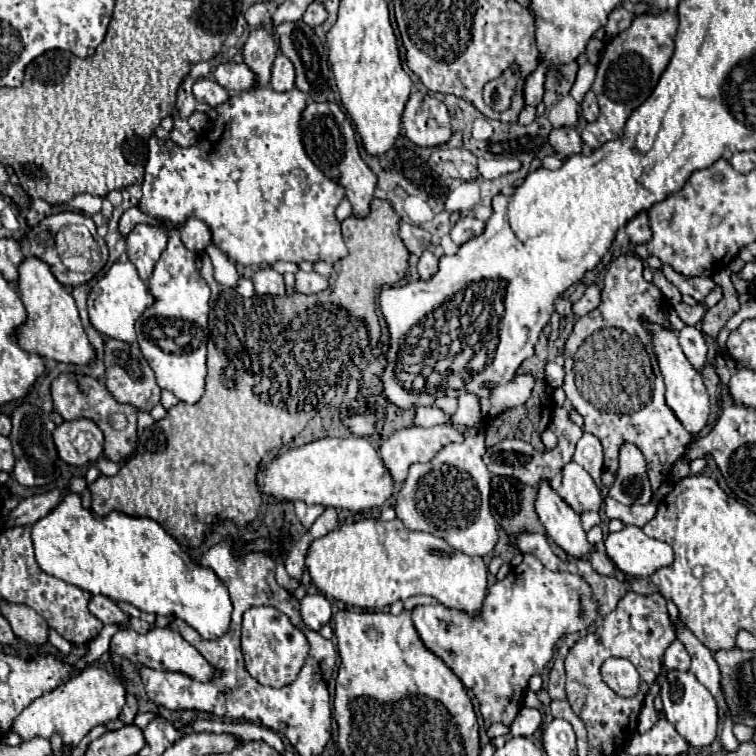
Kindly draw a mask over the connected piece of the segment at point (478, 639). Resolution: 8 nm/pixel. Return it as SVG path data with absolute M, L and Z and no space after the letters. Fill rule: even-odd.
M524 554L522 564L514 566L504 580L488 590L478 614L466 614L442 604L412 610L412 622L422 642L474 692L486 726L492 722L510 726L524 704L524 692L532 672L544 672L544 666L554 656L556 642L566 632L584 632L596 618L598 604L590 586L576 574L548 570L532 554ZM578 610L584 610L584 614L580 616ZM478 616L486 622L474 624Z

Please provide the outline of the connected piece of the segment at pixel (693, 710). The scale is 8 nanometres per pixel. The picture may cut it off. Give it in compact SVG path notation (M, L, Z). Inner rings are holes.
M670 670L665 682L661 685L660 696L664 700L666 718L676 726L678 734L694 748L710 746L718 732L718 706L708 688L698 682L694 672L676 672Z

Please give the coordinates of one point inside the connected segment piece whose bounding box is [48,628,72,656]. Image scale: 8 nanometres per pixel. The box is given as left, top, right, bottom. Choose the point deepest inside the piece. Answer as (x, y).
(62, 644)

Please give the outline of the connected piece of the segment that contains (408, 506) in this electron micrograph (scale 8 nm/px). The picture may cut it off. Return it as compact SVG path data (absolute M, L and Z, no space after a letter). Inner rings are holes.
M478 424L470 428L464 442L444 446L426 464L414 464L396 496L396 514L404 526L408 530L430 532L438 538L444 538L454 550L470 556L490 554L498 542L498 525L490 514L488 504L492 474L482 462L484 452L484 428Z

